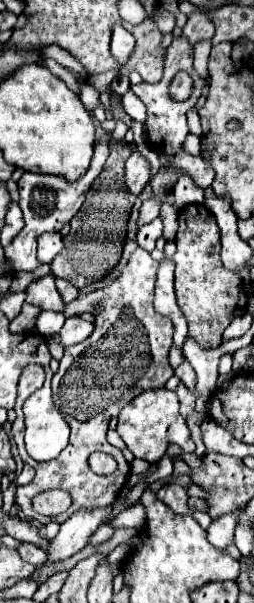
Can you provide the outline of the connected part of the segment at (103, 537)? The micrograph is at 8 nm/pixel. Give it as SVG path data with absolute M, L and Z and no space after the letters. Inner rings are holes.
M101 524L99 530L95 530L93 536L89 538L89 544L91 544L91 546L97 546L97 544L101 544L101 542L107 542L107 540L113 536L113 532L115 532L115 530L113 530L109 524Z

